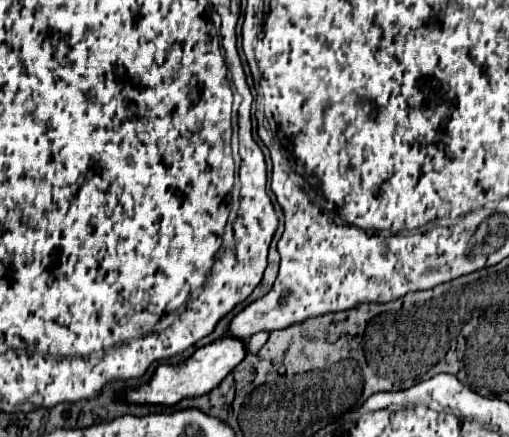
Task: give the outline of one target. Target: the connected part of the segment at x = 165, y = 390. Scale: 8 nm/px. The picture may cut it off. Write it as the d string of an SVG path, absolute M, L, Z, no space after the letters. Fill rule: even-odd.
M219 338L199 350L191 358L181 364L161 364L151 376L149 384L141 384L139 388L127 388L121 394L121 400L133 406L145 404L163 404L173 406L185 398L195 398L211 392L241 360L245 358L245 342L235 342L235 338Z

